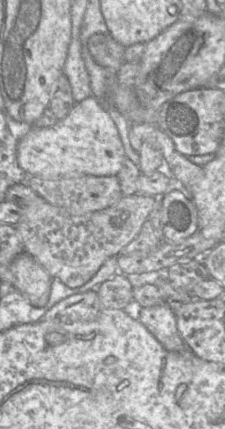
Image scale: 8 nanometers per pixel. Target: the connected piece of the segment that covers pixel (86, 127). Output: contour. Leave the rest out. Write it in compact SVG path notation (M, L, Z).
M93 95L76 103L69 114L55 125L32 128L18 141L17 146L17 161L26 174L49 180L78 175L116 176L125 157L127 156L116 124L106 107Z

